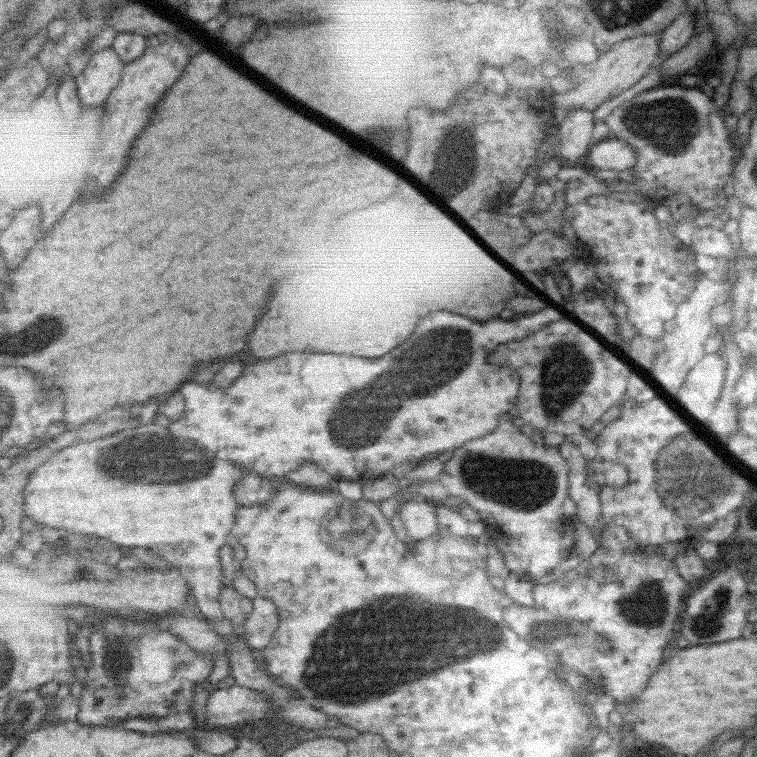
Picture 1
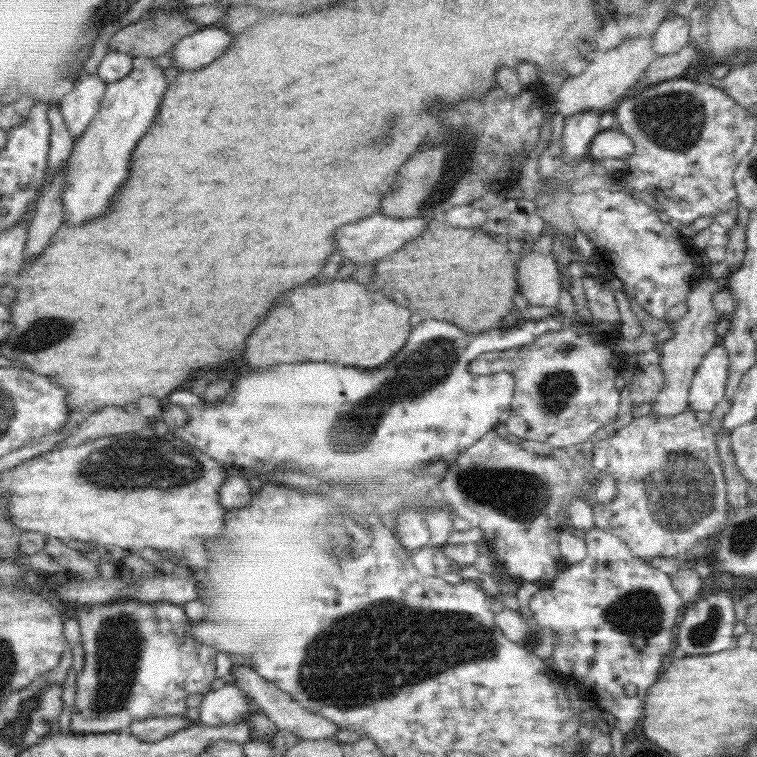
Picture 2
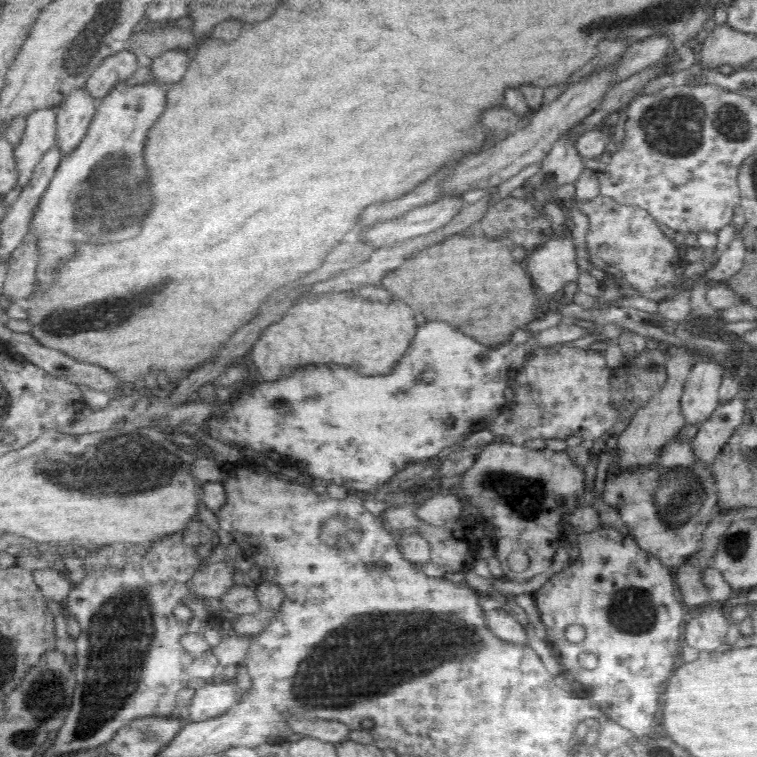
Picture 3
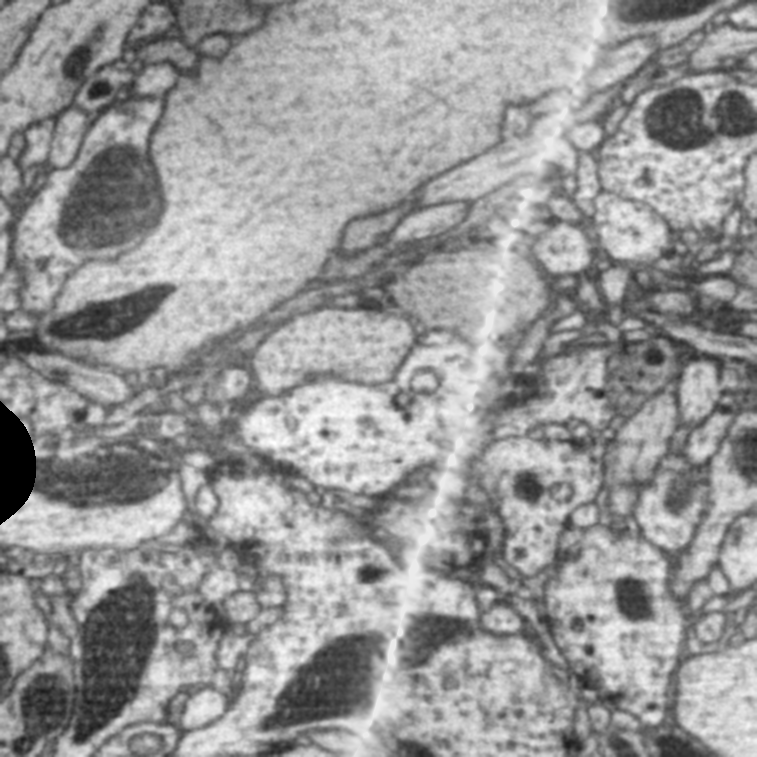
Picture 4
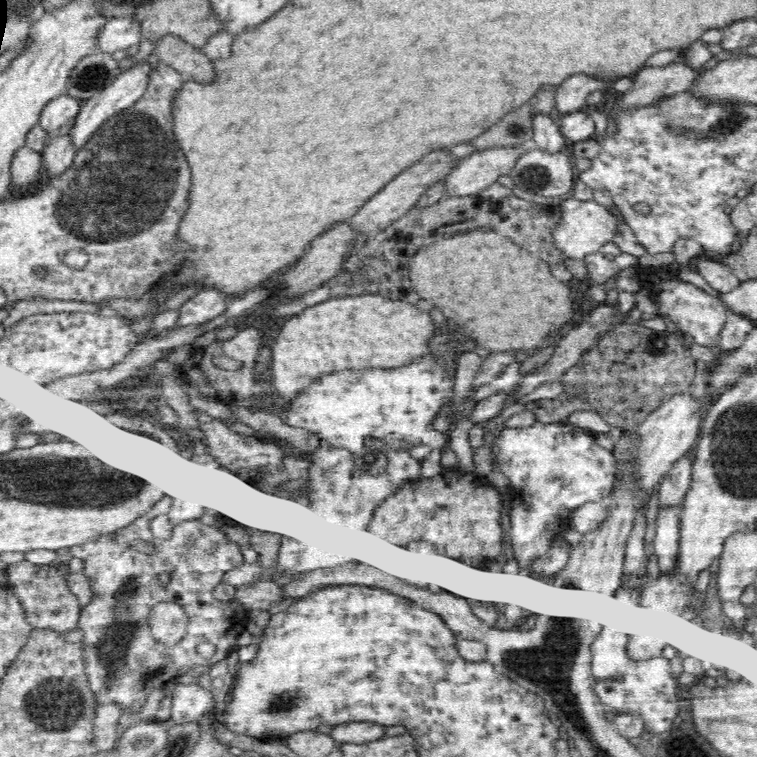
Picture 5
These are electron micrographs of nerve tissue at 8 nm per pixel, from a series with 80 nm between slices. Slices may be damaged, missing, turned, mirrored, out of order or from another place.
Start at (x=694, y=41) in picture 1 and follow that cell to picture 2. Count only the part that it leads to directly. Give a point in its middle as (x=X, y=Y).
(x=672, y=66)

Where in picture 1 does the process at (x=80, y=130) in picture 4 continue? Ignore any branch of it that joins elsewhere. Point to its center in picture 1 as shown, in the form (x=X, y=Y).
(x=104, y=73)

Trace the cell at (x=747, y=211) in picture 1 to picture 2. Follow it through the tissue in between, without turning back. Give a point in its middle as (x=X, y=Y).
(x=747, y=284)

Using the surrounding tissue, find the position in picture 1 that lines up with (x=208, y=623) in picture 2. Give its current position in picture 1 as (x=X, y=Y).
(x=210, y=620)

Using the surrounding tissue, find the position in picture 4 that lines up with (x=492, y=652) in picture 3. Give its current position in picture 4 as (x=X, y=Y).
(x=495, y=644)

